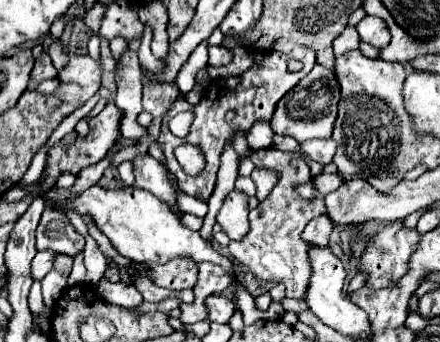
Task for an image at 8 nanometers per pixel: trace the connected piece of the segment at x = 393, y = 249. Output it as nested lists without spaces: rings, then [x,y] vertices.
[[[403,220],[401,222],[391,222],[387,226],[383,226],[371,240],[371,244],[365,248],[363,256],[361,256],[361,262],[357,266],[359,272],[365,272],[367,278],[365,278],[365,284],[371,286],[371,288],[387,288],[387,286],[393,286],[405,272],[407,272],[407,266],[409,266],[409,258],[411,254],[417,250],[419,246],[419,240],[421,240],[421,234],[413,228],[413,230],[407,230]]]

